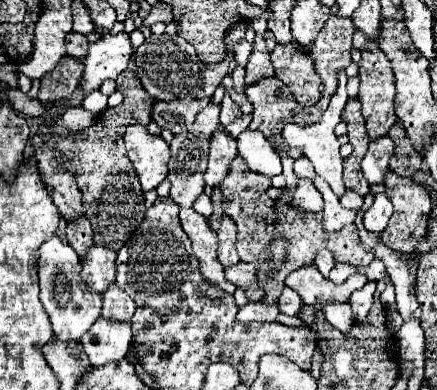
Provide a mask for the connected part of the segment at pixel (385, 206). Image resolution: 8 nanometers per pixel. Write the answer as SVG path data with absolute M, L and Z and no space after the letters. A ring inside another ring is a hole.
M378 193L378 195L374 197L372 207L364 213L362 225L364 225L368 231L380 233L380 231L388 225L390 215L392 215L392 203L390 203L390 199L386 197L386 193Z

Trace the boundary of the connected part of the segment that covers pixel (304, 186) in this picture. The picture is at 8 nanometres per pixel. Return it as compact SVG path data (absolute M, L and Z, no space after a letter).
M298 179L298 189L294 193L292 205L302 207L304 211L320 213L324 207L324 201L322 201L322 195L316 191L316 187L310 179Z

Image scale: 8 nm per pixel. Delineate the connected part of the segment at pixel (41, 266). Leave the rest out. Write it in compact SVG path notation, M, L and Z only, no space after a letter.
M52 235L42 243L40 261L38 261L40 301L52 321L56 339L80 341L80 337L92 327L92 323L96 323L96 319L102 313L102 297L96 293L90 293L90 289L84 287L80 271L82 271L82 263L76 257L74 249L64 239L60 239L58 235Z

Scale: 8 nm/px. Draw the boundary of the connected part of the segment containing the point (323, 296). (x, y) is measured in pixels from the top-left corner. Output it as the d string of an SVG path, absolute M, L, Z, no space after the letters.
M315 265L309 267L301 267L292 271L286 277L286 285L292 287L306 305L310 307L320 307L324 309L330 301L336 303L346 303L352 295L352 291L360 289L364 285L362 277L352 277L344 283L334 283L318 271Z

